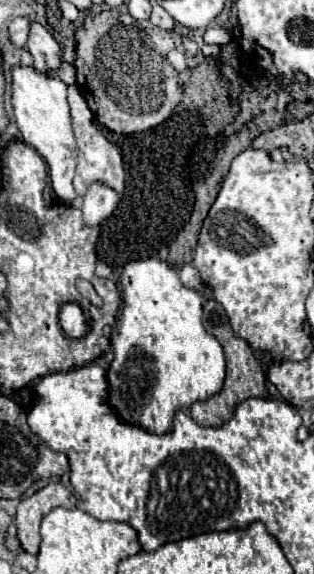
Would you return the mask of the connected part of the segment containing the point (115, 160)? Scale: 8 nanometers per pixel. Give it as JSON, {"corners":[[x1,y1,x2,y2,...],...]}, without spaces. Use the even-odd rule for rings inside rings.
{"corners":[[72,84,68,86,68,104,70,104,70,112,72,112,72,128,74,128,74,136,78,142,78,168,76,168,76,176,74,176,74,188,78,196,84,196,88,186,94,182,100,182,104,186,114,188,119,194,123,193,125,187,125,169,120,150,114,142,110,142,96,126,94,126,94,116,88,108,88,102,80,96,78,86]]}

